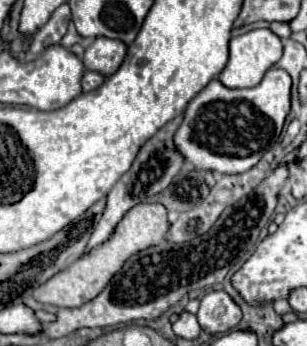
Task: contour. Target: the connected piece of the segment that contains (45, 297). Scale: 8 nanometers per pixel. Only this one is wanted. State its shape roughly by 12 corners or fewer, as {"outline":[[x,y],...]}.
{"outline":[[138,203],[108,241],[32,297],[80,307],[132,253],[168,233],[164,205]]}

